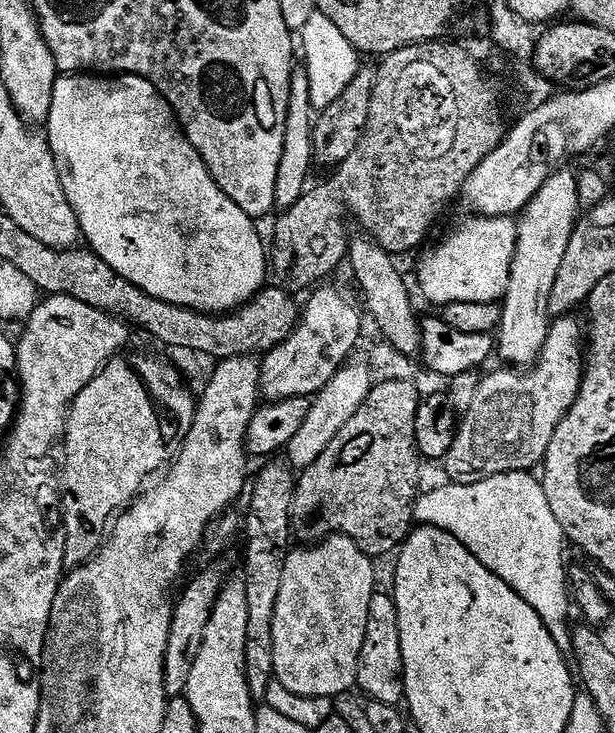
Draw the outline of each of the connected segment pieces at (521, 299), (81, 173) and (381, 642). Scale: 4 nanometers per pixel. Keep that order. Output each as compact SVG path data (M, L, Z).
M564 171L553 172L518 216L516 243L519 246L514 250L510 282L502 297L500 326L494 336L495 351L508 366L535 364L548 337L550 290L554 288L562 258L566 258L566 246L570 246L578 219L576 206L581 201L577 173Z
M64 74L59 77L52 91L52 105L50 106L50 114L48 115L48 123L46 125L46 139L50 150L54 154L56 159L56 165L58 166L58 174L62 178L62 190L66 190L66 198L70 202L70 206L74 210L74 214L78 218L78 226L80 227L80 235L86 241L88 240L87 247L91 251L96 253L98 258L102 258L102 262L106 262L106 266L110 266L120 275L122 278L126 278L134 286L138 286L146 294L150 294L154 298L158 298L162 302L167 304L177 304L183 308L193 308L195 312L202 312L205 314L227 314L235 311L242 304L248 303L248 301L254 299L260 292L260 289L265 287L266 281L270 276L270 256L266 251L266 240L260 237L260 232L256 229L257 221L252 218L239 218L235 220L232 217L234 213L234 205L231 200L228 199L228 195L222 191L218 186L218 182L213 178L212 171L206 166L206 162L198 154L198 150L194 150L194 146L188 140L187 134L184 129L180 127L180 122L176 118L175 112L168 105L167 98L160 93L154 85L150 83L146 78L141 76L129 76L127 74Z
M377 590L370 598L370 614L366 622L366 642L362 642L362 654L356 675L356 688L369 701L396 706L399 705L398 702L401 703L404 700L403 678L402 634L398 630L396 602L389 593L387 596L384 590Z

